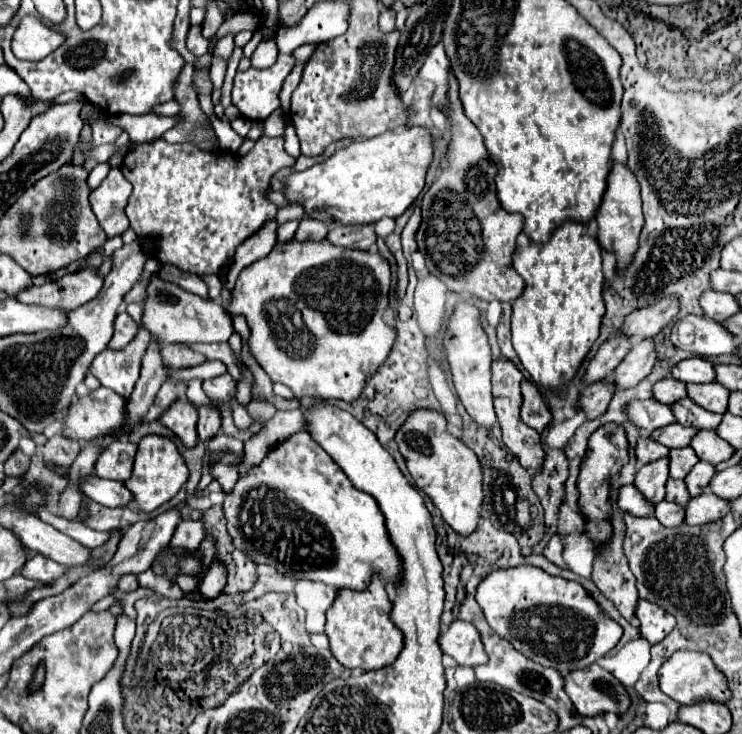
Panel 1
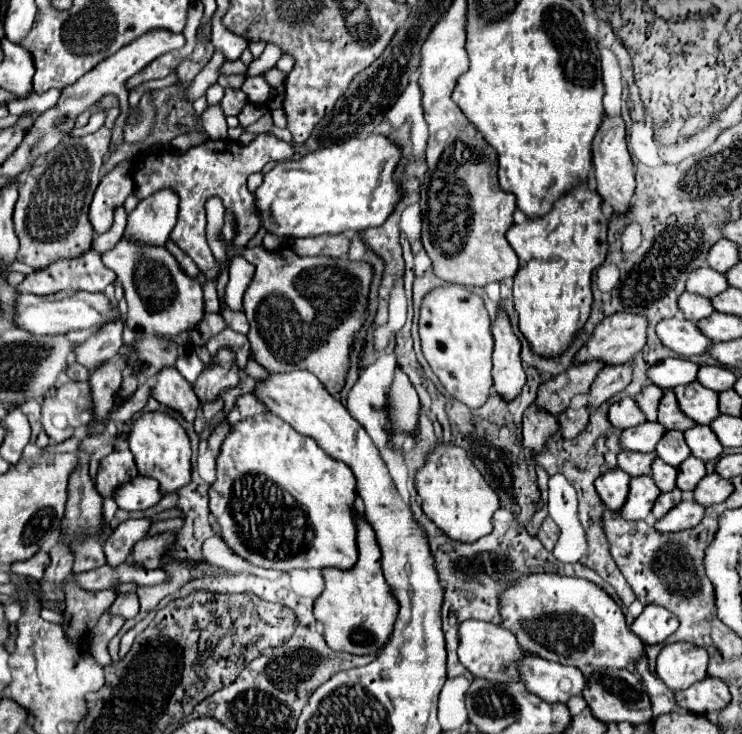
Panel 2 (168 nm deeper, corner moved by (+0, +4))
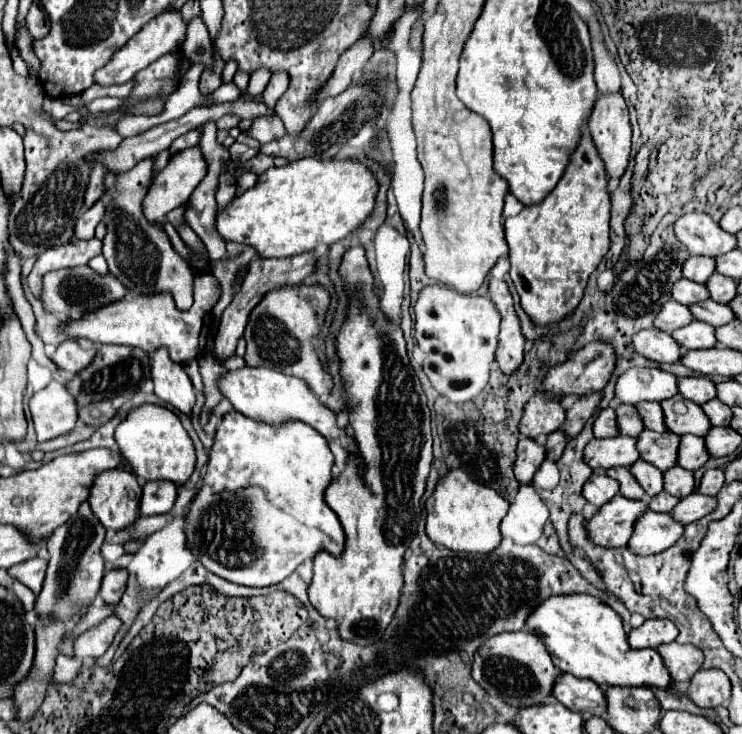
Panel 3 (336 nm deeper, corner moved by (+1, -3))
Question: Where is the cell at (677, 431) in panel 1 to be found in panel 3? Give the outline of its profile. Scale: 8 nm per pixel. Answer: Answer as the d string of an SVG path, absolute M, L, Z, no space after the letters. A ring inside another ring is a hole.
M617 435L611 439L593 439L585 447L585 459L593 469L597 467L609 469L609 467L619 467L619 465L629 467L639 459L637 437Z

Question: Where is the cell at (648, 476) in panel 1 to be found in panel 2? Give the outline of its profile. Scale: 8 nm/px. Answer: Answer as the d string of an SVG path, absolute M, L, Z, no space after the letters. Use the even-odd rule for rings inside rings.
M638 476L630 480L628 498L624 508L620 508L620 516L624 520L644 520L652 512L652 504L656 502L660 490L650 480L650 476Z

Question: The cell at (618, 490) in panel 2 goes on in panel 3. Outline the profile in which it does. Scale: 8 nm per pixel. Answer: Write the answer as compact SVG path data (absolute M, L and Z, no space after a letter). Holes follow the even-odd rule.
M591 475L591 479L583 487L583 495L589 503L595 503L597 507L603 507L619 493L619 483L607 475Z

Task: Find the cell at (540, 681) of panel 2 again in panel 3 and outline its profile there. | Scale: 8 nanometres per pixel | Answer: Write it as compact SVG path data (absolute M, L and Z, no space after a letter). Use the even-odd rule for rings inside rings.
M571 673L559 675L553 685L555 699L567 709L581 713L585 717L605 717L603 689L591 679L579 679Z

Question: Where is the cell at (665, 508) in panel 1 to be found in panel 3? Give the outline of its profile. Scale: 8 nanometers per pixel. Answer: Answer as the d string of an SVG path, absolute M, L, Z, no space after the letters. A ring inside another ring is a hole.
M661 491L655 499L649 501L649 509L651 509L651 511L657 511L657 513L671 513L677 503L679 503L677 497L667 495L665 491Z

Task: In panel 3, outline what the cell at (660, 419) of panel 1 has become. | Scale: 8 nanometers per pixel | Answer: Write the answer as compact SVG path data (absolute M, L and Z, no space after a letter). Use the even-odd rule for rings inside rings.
M611 407L603 409L599 413L599 417L595 419L593 423L593 431L595 431L595 437L615 437L619 435L619 427L617 427L617 415Z

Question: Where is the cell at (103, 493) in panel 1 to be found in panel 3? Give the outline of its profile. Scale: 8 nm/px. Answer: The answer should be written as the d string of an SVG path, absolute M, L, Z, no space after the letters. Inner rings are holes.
M147 481L143 485L143 497L139 503L141 515L163 515L169 513L177 497L177 487L167 481Z

